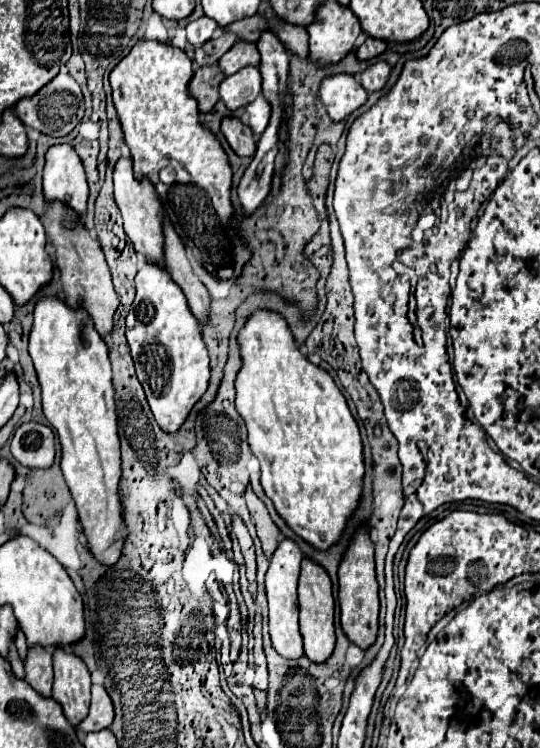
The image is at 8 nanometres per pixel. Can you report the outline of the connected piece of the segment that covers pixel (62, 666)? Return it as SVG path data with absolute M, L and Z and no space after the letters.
M65 649L53 651L55 683L53 699L61 705L67 721L77 727L89 713L91 703L91 677L87 665Z

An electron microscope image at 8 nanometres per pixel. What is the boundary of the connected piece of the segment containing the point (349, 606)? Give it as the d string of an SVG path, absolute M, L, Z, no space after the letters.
M369 527L359 529L353 537L349 549L339 567L339 607L341 607L341 627L347 639L361 647L369 649L377 639L377 615L379 615L379 597L377 597L377 579L375 579L375 559L373 559L373 543L369 539Z

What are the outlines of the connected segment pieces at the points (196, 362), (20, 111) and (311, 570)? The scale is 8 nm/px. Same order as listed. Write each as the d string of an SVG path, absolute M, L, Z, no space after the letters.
M145 263L135 277L137 295L127 315L127 341L137 369L137 379L145 389L149 409L165 433L177 433L189 417L193 405L209 387L209 355L201 337L201 327L193 319L183 291L169 279L163 267Z
M63 69L49 85L45 85L33 99L21 99L15 105L15 115L21 119L23 125L33 127L45 135L51 137L65 137L69 135L83 119L85 105L83 105L83 93L79 83Z
M303 559L301 563L301 577L299 577L299 625L301 635L305 641L305 655L313 663L325 663L333 649L335 649L335 627L333 627L333 613L335 601L331 593L331 579L325 569L311 559Z

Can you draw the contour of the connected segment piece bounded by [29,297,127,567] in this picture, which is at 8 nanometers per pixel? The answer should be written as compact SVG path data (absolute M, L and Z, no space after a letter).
M55 297L41 299L35 305L29 355L41 385L43 415L61 443L61 469L77 507L81 531L87 537L91 555L109 567L119 561L127 541L127 525L119 497L121 453L115 389L105 341L97 331L85 331L87 345L83 345L81 327L89 327L89 323L81 315L73 315L63 301Z

